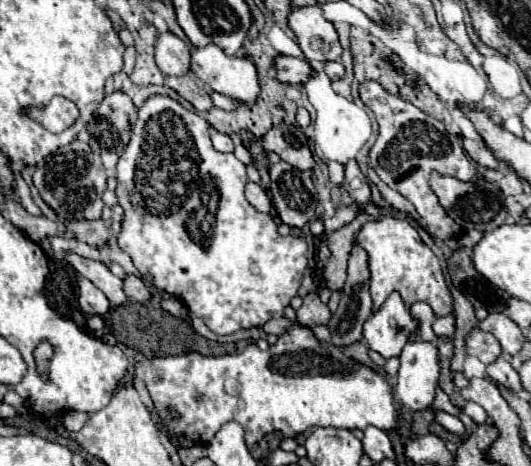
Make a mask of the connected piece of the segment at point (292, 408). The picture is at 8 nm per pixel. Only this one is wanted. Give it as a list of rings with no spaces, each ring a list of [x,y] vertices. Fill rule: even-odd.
[[[295,327],[281,335],[267,351],[249,343],[243,353],[223,357],[203,357],[199,353],[157,357],[147,367],[137,363],[135,377],[147,385],[163,423],[169,423],[169,433],[189,437],[195,443],[209,443],[219,427],[231,419],[243,425],[249,447],[271,431],[281,431],[285,437],[299,437],[307,429],[327,425],[345,429],[365,429],[367,425],[375,425],[383,431],[399,427],[399,409],[389,381],[379,371],[347,357],[339,347],[315,339],[309,327]],[[171,407],[181,415],[179,419],[171,419]]]

